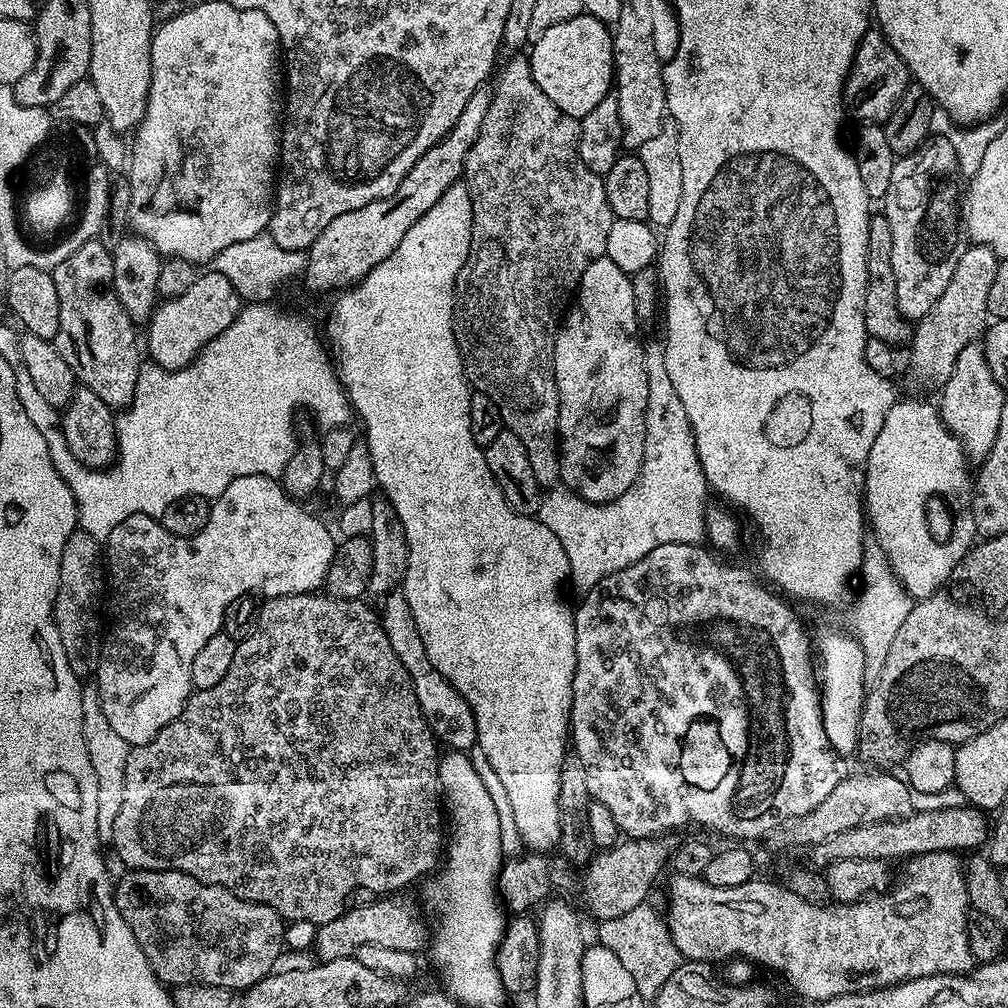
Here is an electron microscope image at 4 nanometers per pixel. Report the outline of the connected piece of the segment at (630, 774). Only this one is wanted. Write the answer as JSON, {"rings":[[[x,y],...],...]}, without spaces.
{"rings":[[[667,544],[658,546],[658,550],[650,550],[646,558],[631,564],[629,568],[618,570],[610,574],[598,586],[583,593],[580,609],[577,607],[574,612],[574,623],[576,625],[576,669],[574,670],[574,682],[572,683],[572,719],[570,721],[570,744],[574,754],[580,760],[582,770],[586,770],[586,790],[592,800],[602,802],[602,806],[610,809],[614,814],[614,822],[618,822],[621,833],[628,838],[660,838],[664,832],[672,832],[675,828],[688,828],[691,824],[697,824],[700,828],[709,828],[720,836],[733,836],[733,841],[748,842],[744,840],[756,840],[759,836],[771,837],[772,833],[781,826],[798,819],[799,816],[810,814],[810,810],[818,807],[825,798],[834,794],[834,786],[843,780],[846,775],[844,764],[840,761],[841,753],[830,746],[824,729],[824,715],[820,709],[820,689],[818,687],[818,676],[814,671],[814,656],[808,653],[808,636],[804,633],[804,624],[800,616],[791,608],[783,595],[777,594],[767,583],[761,582],[755,575],[751,576],[744,568],[735,568],[732,564],[723,564],[707,547],[700,544]]]}

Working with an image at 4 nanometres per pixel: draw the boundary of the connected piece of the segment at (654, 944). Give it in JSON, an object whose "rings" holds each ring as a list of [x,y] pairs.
{"rings":[[[651,905],[635,907],[628,914],[619,918],[601,921],[598,925],[597,941],[613,951],[620,959],[622,966],[630,973],[634,986],[646,1000],[655,999],[655,996],[666,984],[671,974],[682,962],[680,951],[673,942],[668,927],[660,920]]]}

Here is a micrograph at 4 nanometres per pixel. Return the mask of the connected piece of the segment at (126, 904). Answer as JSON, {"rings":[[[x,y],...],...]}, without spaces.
{"rings":[[[128,870],[114,888],[116,905],[122,918],[134,930],[142,954],[165,986],[209,984],[233,990],[254,986],[263,976],[272,975],[276,960],[285,951],[286,921],[265,904],[243,900],[217,884],[204,884],[190,874],[174,870]]]}

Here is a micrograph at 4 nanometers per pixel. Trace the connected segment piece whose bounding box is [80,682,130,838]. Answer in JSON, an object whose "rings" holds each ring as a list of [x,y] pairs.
{"rings":[[[88,682],[81,687],[82,734],[86,738],[86,750],[90,754],[90,766],[94,766],[94,778],[98,778],[98,834],[107,837],[114,830],[118,809],[122,806],[122,793],[126,791],[126,758],[130,746],[126,738],[120,737],[110,726],[102,710],[100,691],[95,683]]]}

